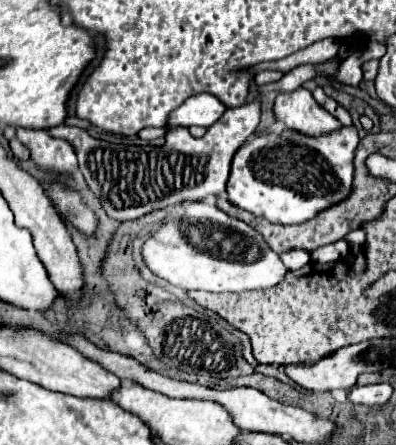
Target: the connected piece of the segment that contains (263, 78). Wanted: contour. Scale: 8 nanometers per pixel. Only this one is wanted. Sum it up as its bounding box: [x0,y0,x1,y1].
[256,70,282,86]

